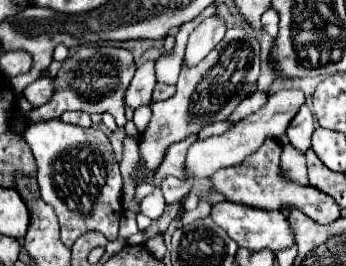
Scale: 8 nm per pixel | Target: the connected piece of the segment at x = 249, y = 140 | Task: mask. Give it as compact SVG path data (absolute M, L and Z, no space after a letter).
M282 89L278 93L272 93L266 101L264 107L260 107L256 113L252 113L250 117L242 119L238 125L234 125L230 131L222 133L222 135L216 135L216 137L208 137L208 139L202 139L202 141L196 141L190 149L188 149L188 155L186 155L186 165L184 165L184 171L186 171L186 177L192 177L192 179L204 179L204 177L210 177L212 173L216 173L218 169L222 167L234 167L234 165L240 165L250 153L254 153L268 137L282 137L286 133L286 127L290 125L290 121L294 119L294 115L298 113L298 109L304 105L306 101L306 95L304 91L300 89Z

